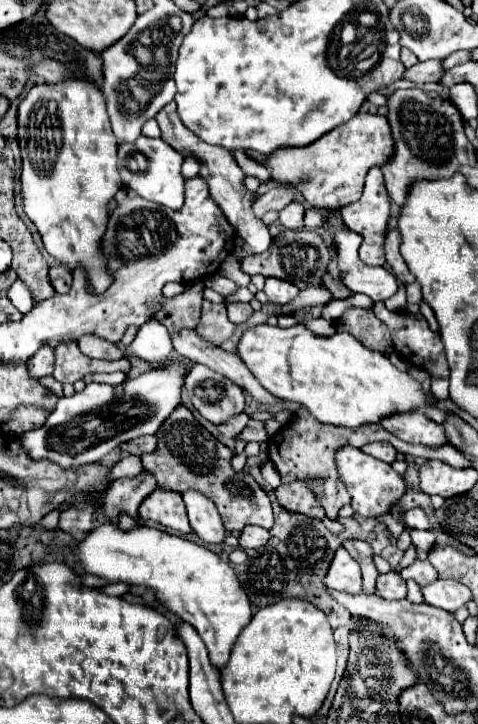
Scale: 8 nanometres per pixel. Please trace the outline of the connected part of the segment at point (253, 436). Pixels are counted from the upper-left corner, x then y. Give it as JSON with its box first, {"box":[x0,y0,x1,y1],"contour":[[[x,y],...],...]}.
{"box":[236,419,268,443],"contour":[[[250,419],[250,423],[246,425],[246,429],[244,429],[236,439],[242,439],[242,441],[246,441],[246,443],[248,443],[248,441],[258,441],[258,443],[262,443],[262,441],[268,439],[266,425],[260,423],[260,421]]]}

